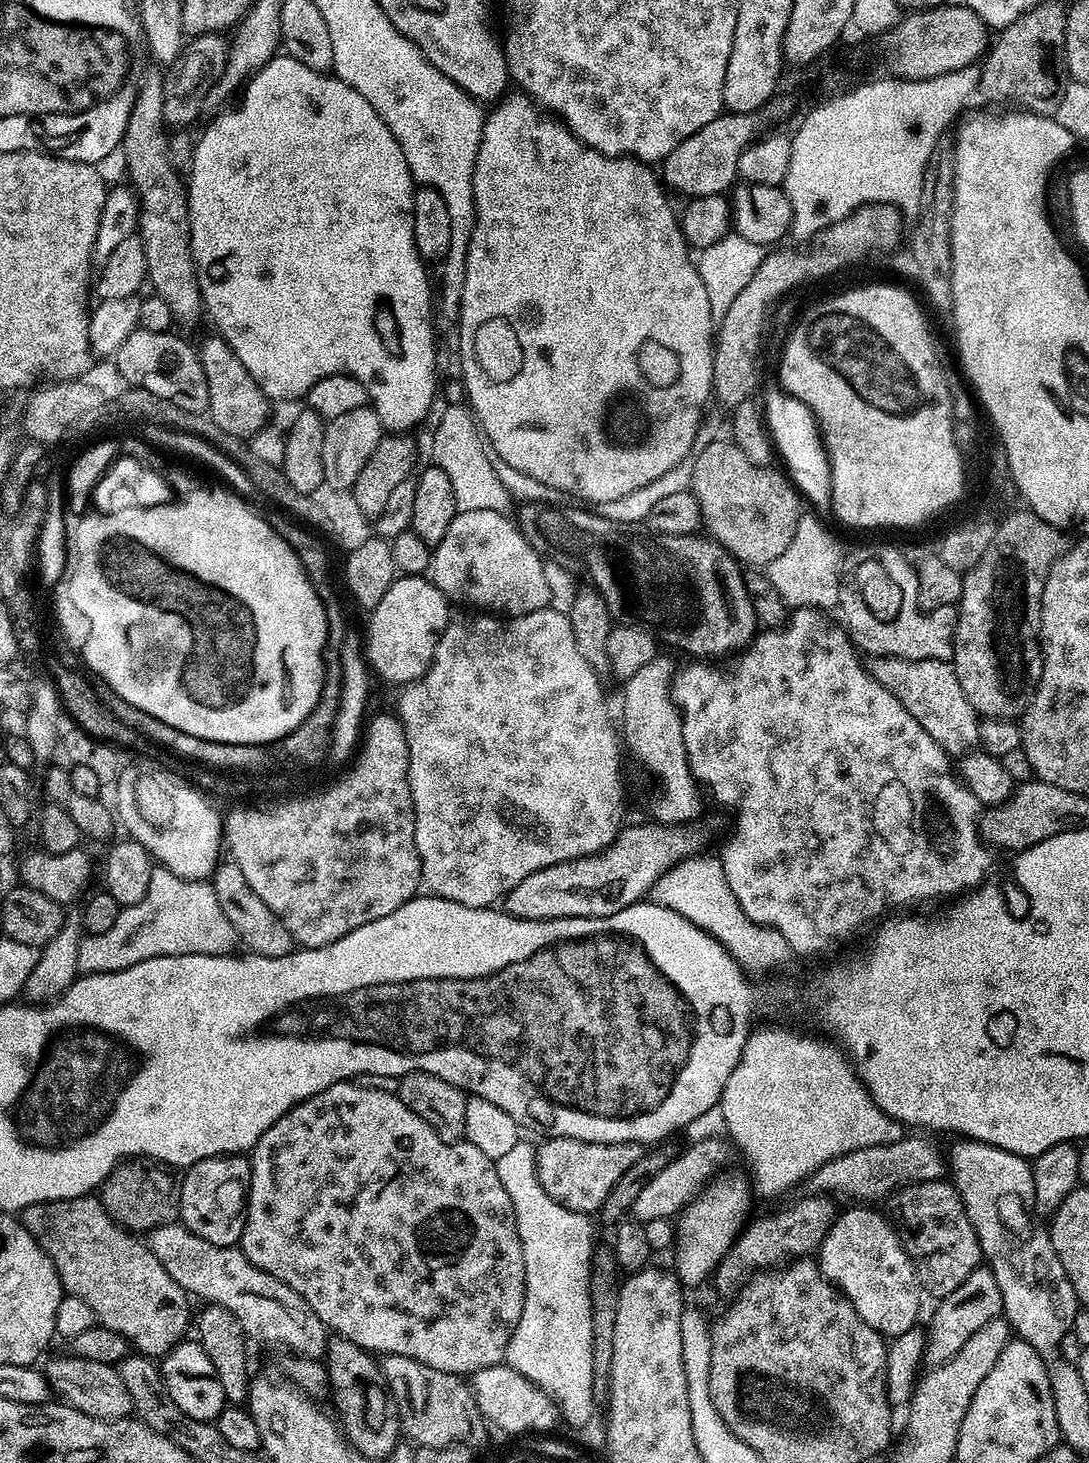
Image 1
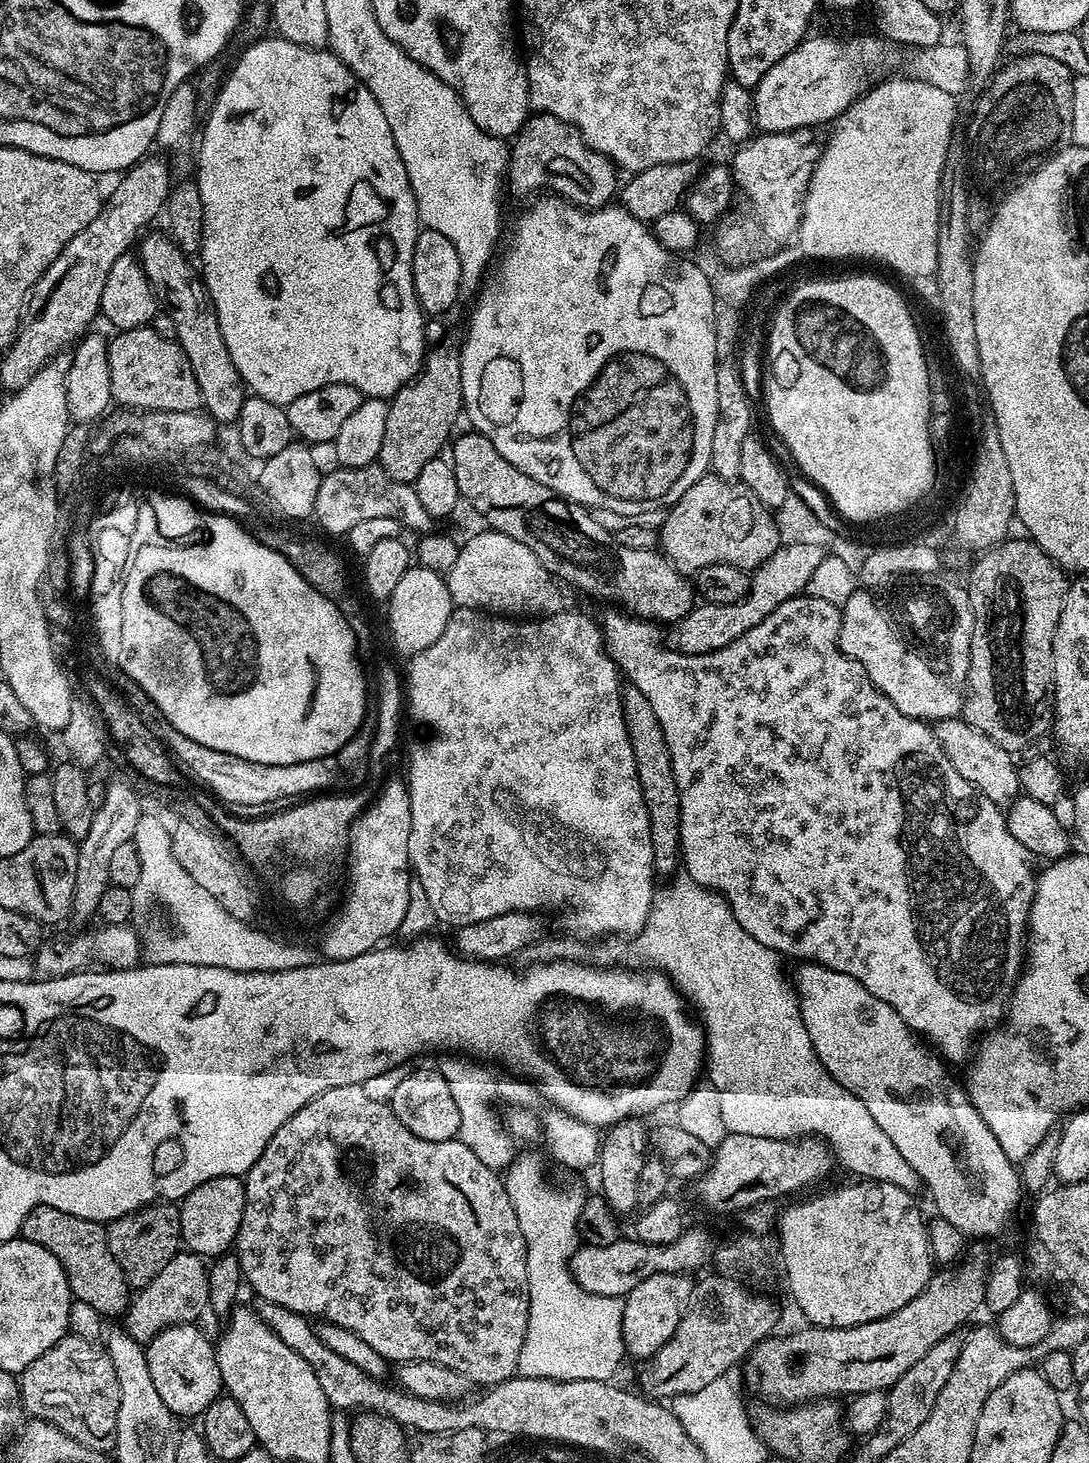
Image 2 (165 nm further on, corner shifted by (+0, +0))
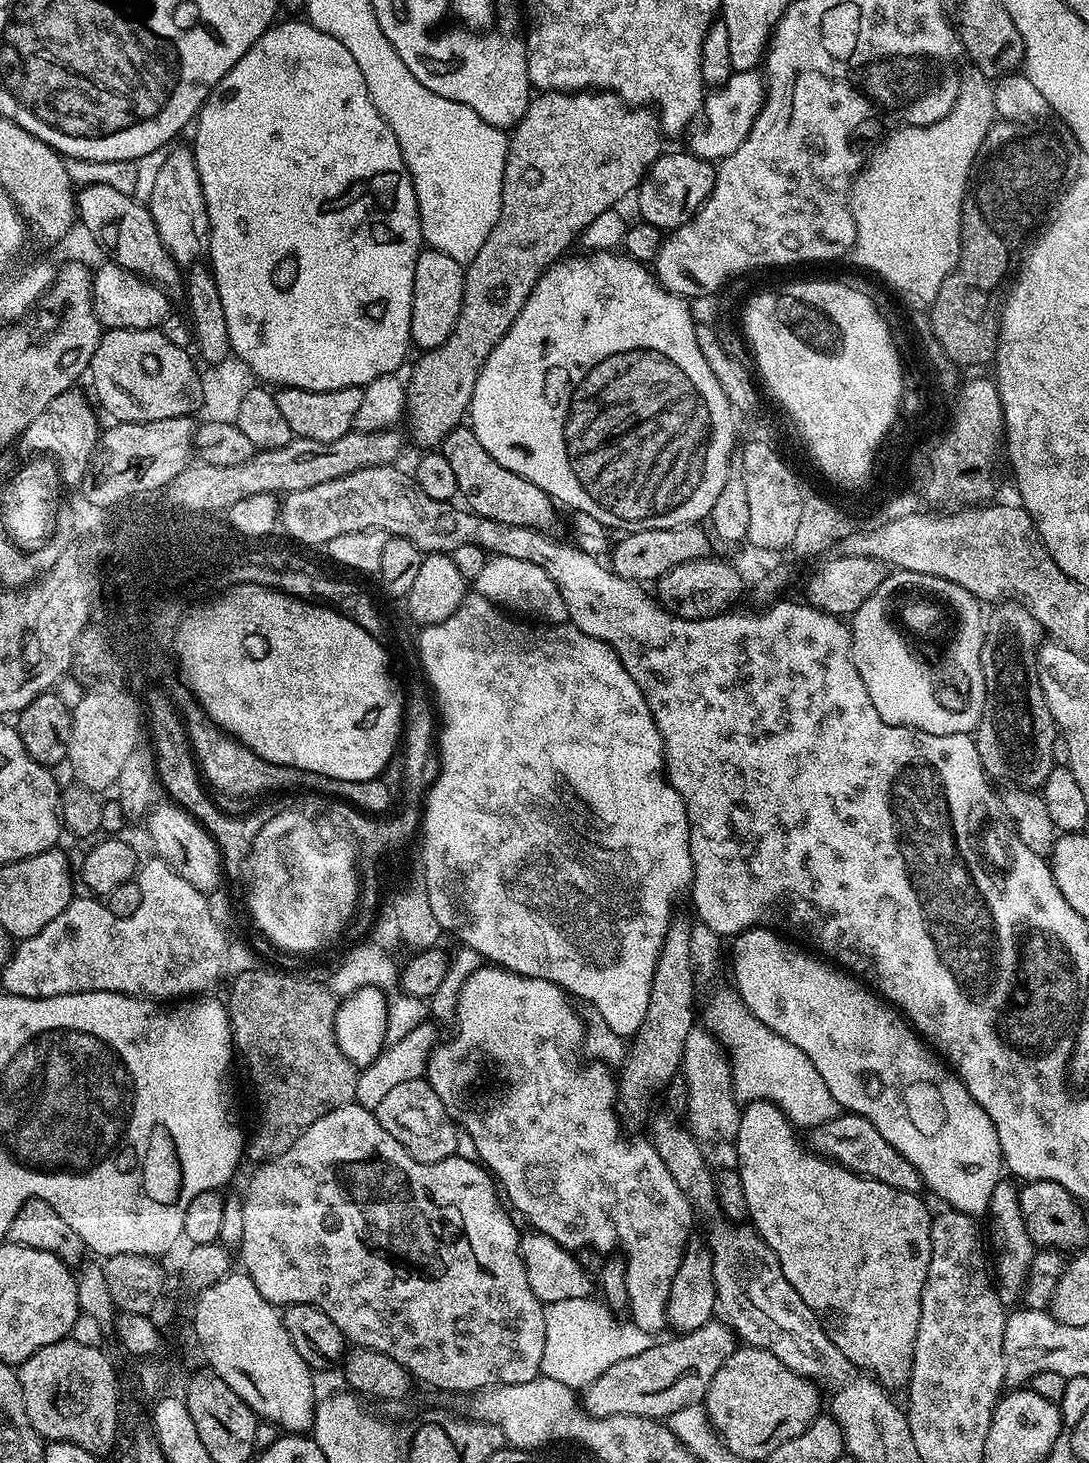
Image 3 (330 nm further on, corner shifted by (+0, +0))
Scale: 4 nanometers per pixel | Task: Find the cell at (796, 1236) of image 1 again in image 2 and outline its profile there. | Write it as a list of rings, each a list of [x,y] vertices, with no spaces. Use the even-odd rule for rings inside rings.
[[[723,1274],[708,1276],[704,1281],[697,1283],[694,1288],[694,1299],[688,1313],[682,1318],[678,1330],[656,1351],[648,1361],[648,1369],[640,1376],[639,1387],[643,1395],[655,1398],[660,1402],[668,1402],[682,1394],[690,1394],[694,1390],[702,1390],[714,1378],[727,1376],[733,1371],[736,1363],[743,1361],[756,1345],[773,1335],[776,1324],[776,1308],[764,1296],[755,1296],[743,1288],[739,1279]]]

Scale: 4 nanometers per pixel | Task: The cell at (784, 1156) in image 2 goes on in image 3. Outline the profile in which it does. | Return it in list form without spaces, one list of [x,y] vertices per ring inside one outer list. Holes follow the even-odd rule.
[[[844,1112],[839,1116],[830,1118],[830,1122],[822,1122],[818,1127],[811,1129],[810,1147],[818,1156],[823,1156],[826,1160],[831,1160],[833,1164],[841,1164],[846,1170],[856,1172],[860,1176],[865,1176],[871,1180],[882,1182],[886,1186],[894,1186],[894,1190],[903,1192],[914,1192],[917,1194],[925,1191],[924,1179],[882,1138],[881,1132],[875,1128],[874,1122],[862,1118],[853,1112]]]

